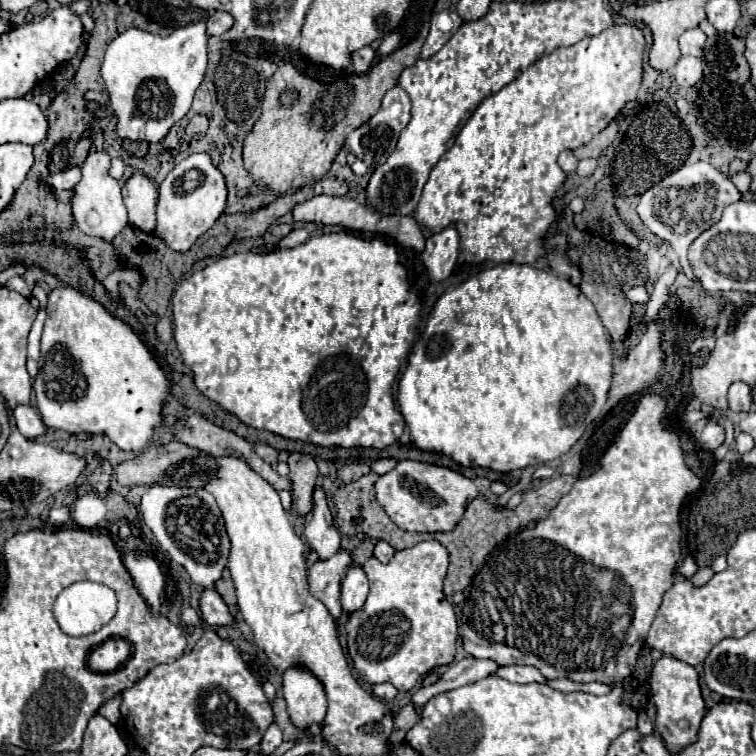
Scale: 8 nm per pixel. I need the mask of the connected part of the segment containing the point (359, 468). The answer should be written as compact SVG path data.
M354 462L354 464L342 466L342 468L338 470L338 478L340 478L342 482L352 482L352 480L356 480L356 478L360 478L360 476L364 476L364 474L368 474L368 472L370 472L370 466L362 464L362 462Z

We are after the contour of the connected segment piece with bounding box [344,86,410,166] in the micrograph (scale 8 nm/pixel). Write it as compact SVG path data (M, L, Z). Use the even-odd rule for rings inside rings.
M394 86L386 92L384 100L382 100L382 106L380 110L362 126L358 126L356 130L352 130L344 142L344 148L348 152L352 152L358 160L366 162L368 166L378 166L378 164L384 164L384 160L388 160L388 156L394 152L396 148L396 142L398 142L398 136L400 136L400 130L406 128L410 120L410 98L408 94L404 92L404 88L400 86Z

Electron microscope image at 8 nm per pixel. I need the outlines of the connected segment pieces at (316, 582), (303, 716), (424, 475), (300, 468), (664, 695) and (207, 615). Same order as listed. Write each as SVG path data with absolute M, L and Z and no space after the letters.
M340 550L328 560L316 560L308 568L308 582L310 582L310 592L324 602L328 612L338 618L342 612L340 606L340 582L344 578L344 572L350 568L352 558L346 550Z
M290 668L282 676L282 694L288 704L290 722L298 730L320 724L326 716L324 686L304 668Z
M400 460L390 472L378 476L376 500L384 512L408 532L448 532L462 518L466 506L478 496L476 484L444 466L424 464L416 460Z
M292 452L288 458L292 480L292 512L306 516L312 510L312 488L318 480L318 466L310 454Z
M662 656L652 668L650 686L652 686L652 700L656 704L656 730L664 738L668 750L678 754L680 748L696 742L700 722L706 714L706 706L698 684L698 672L682 660Z
M204 590L200 598L200 610L202 610L202 618L210 626L236 626L238 624L236 618L230 614L230 608L226 606L226 602L220 598L216 590Z

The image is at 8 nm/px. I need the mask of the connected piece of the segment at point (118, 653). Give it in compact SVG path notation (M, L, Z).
M114 638L114 640L106 640L104 644L92 650L88 658L88 666L96 672L114 672L120 664L126 662L128 656L130 656L130 646L126 644L126 640Z

